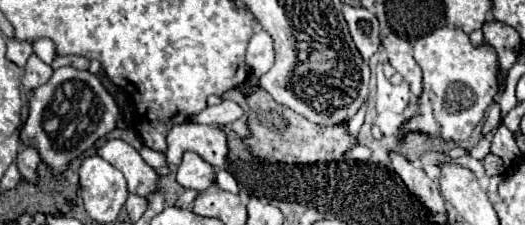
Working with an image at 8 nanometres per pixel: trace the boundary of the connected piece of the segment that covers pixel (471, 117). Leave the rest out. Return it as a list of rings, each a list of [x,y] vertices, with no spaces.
[[[445,26],[417,40],[415,60],[423,70],[423,92],[415,100],[413,122],[405,122],[397,138],[403,140],[409,132],[419,132],[445,142],[467,140],[499,92],[497,54],[487,44],[473,48],[465,32]]]

